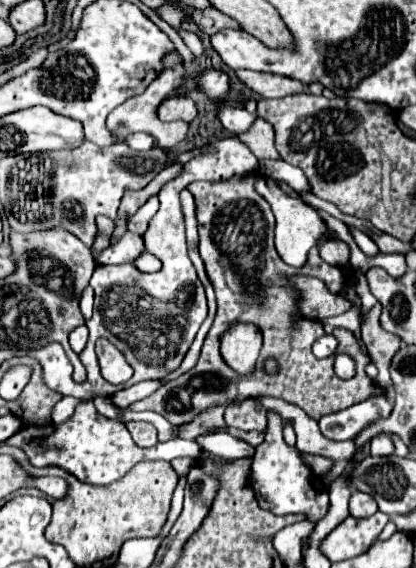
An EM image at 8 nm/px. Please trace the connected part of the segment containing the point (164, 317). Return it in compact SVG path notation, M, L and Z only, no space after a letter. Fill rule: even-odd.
M236 137L216 141L216 143L212 143L212 147L214 147L212 155L194 157L190 163L184 165L184 171L174 181L166 183L164 189L158 193L160 209L150 219L148 231L144 233L144 245L146 245L146 249L152 249L152 253L156 257L160 257L162 269L152 275L150 273L142 273L141 275L141 272L134 267L134 263L124 263L124 265L104 265L94 271L94 275L90 279L90 287L94 289L94 317L86 323L86 327L90 329L90 339L88 339L86 349L80 353L80 361L84 363L84 367L88 371L88 379L86 379L86 383L76 385L76 390L75 384L70 387L49 388L64 396L65 394L74 394L73 397L77 399L92 401L94 397L110 397L112 393L116 393L124 387L130 387L134 383L146 381L146 379L164 379L168 373L176 371L180 367L202 321L208 315L208 307L206 307L204 287L196 275L192 261L188 259L188 253L186 253L184 217L182 217L182 207L180 207L178 195L192 181L228 179L234 173L246 175L258 167L258 159L254 157L254 153ZM100 337L108 339L116 349L120 349L120 353L126 357L126 361L134 369L132 379L126 381L124 385L110 385L102 379L98 359L94 353L94 345Z

